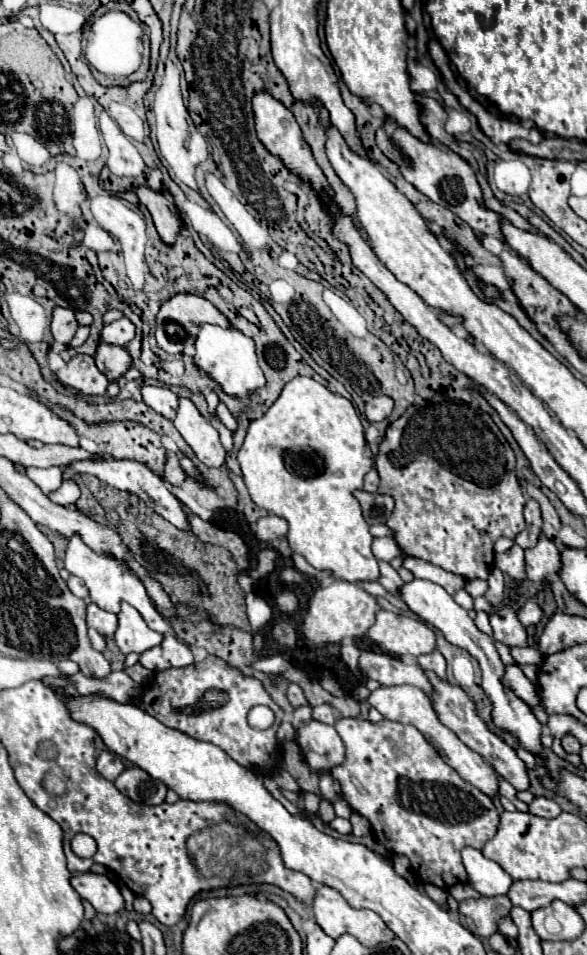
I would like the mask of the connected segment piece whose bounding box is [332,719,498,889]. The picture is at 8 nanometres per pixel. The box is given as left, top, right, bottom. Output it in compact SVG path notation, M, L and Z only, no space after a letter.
M340 719L334 727L346 745L346 761L344 765L332 769L332 777L340 781L342 797L348 801L348 805L370 821L374 839L380 841L388 851L406 855L412 863L414 875L420 881L434 883L442 889L450 889L456 883L466 883L468 875L464 875L460 851L466 845L484 849L486 841L496 835L498 811L492 799L488 799L488 795L482 791L476 791L476 787L470 783L464 783L464 779L460 779L460 775L456 775L456 771L444 763L436 749L412 725L402 725L388 719L380 723L370 723L364 719Z

